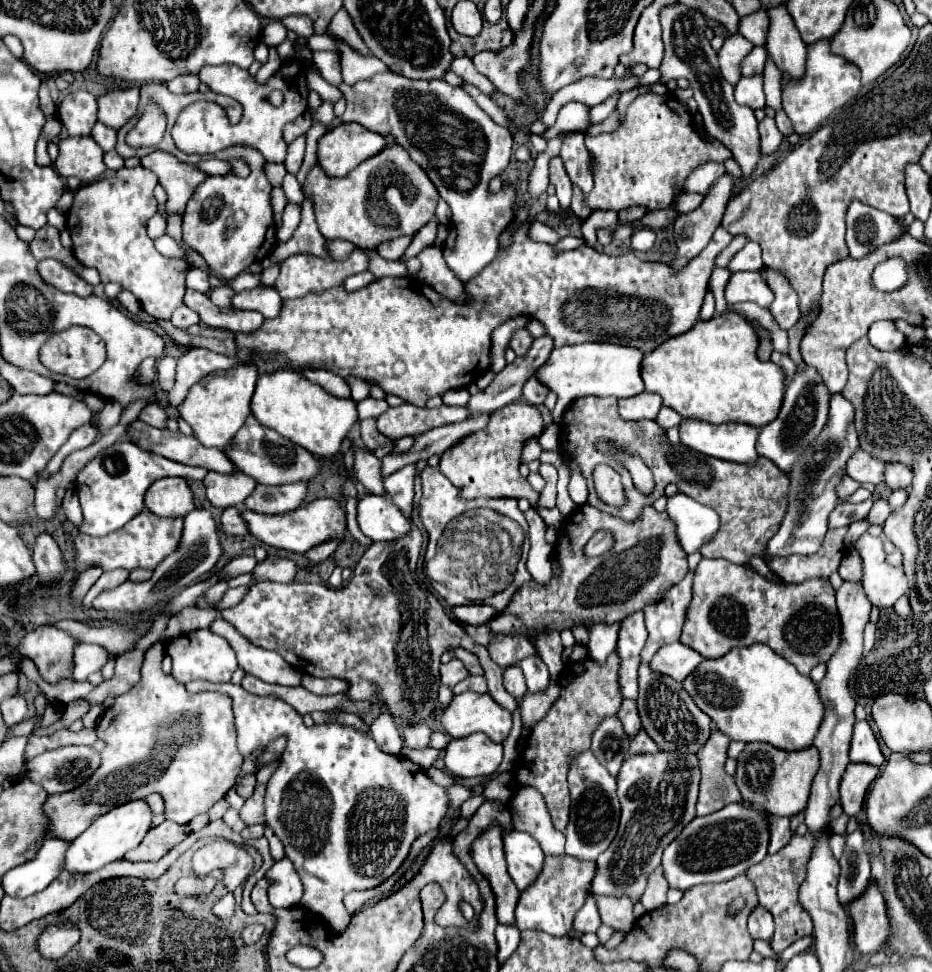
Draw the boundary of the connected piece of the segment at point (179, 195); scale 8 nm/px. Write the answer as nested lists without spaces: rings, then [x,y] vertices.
[[[158,149],[142,157],[142,167],[154,171],[158,175],[160,185],[166,189],[168,215],[184,213],[184,205],[188,203],[196,187],[208,179],[208,173],[198,169],[196,165],[182,163],[178,157],[166,151],[158,151]]]

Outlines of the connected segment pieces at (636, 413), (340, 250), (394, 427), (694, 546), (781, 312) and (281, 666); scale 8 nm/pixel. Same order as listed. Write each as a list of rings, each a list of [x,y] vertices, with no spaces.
[[[640,393],[630,399],[618,401],[618,411],[624,419],[640,421],[640,419],[656,419],[658,411],[662,407],[662,399],[656,393]]]
[[[326,239],[326,251],[328,251],[328,255],[334,257],[334,259],[338,259],[338,261],[344,259],[344,257],[348,257],[352,253],[352,249],[354,249],[354,245],[348,243],[348,241],[344,241],[344,245],[342,245],[340,241],[328,241]]]
[[[406,403],[402,407],[390,407],[384,415],[380,415],[378,431],[396,441],[400,437],[418,437],[440,425],[464,421],[468,415],[468,407],[442,405],[438,409],[420,409]]]
[[[684,493],[668,499],[670,521],[676,525],[676,537],[686,553],[696,553],[706,541],[710,541],[720,525],[716,511],[700,505]]]
[[[766,269],[766,283],[776,295],[774,303],[770,305],[774,319],[782,329],[790,329],[802,315],[798,307],[796,291],[792,289],[792,285],[788,285],[788,277],[784,277],[782,273],[776,273],[774,269]]]
[[[218,619],[212,625],[212,631],[226,637],[230,647],[236,651],[238,663],[246,673],[252,673],[260,677],[266,683],[286,685],[286,687],[298,687],[302,683],[304,673],[296,667],[288,665],[278,653],[272,653],[268,649],[260,649],[258,645],[250,645],[250,641],[236,631],[234,625],[230,625],[224,619]]]

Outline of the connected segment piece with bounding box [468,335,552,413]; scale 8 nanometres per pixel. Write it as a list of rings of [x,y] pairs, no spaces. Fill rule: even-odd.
[[[542,335],[534,339],[530,351],[524,357],[516,357],[516,361],[506,365],[506,369],[500,371],[484,391],[470,397],[470,413],[492,413],[508,403],[518,401],[522,397],[522,385],[540,365],[544,365],[550,351],[550,337]]]

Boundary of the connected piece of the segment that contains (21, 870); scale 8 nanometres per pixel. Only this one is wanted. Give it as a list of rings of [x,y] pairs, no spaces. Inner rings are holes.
[[[50,837],[44,841],[38,855],[20,865],[10,869],[2,879],[2,889],[10,897],[24,899],[26,895],[34,895],[42,889],[46,889],[48,883],[52,883],[64,869],[64,853],[68,849],[68,843],[62,839]]]

